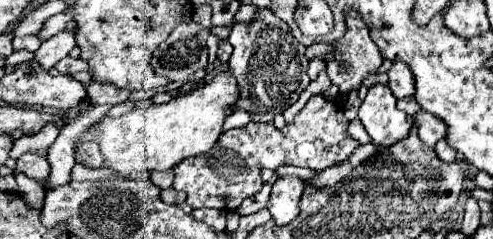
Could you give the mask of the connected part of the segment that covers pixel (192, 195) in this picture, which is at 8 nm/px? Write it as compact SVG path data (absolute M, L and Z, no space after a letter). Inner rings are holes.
M321 95L311 97L307 105L297 113L293 125L285 125L281 131L273 123L249 123L241 129L225 131L209 155L197 155L181 161L173 167L173 189L187 193L187 203L193 209L215 207L233 211L243 199L261 191L261 167L277 169L279 165L299 165L311 169L327 169L345 161L359 143L347 133L349 121L343 115L343 107L335 101L325 101ZM221 153L221 157L215 157Z

